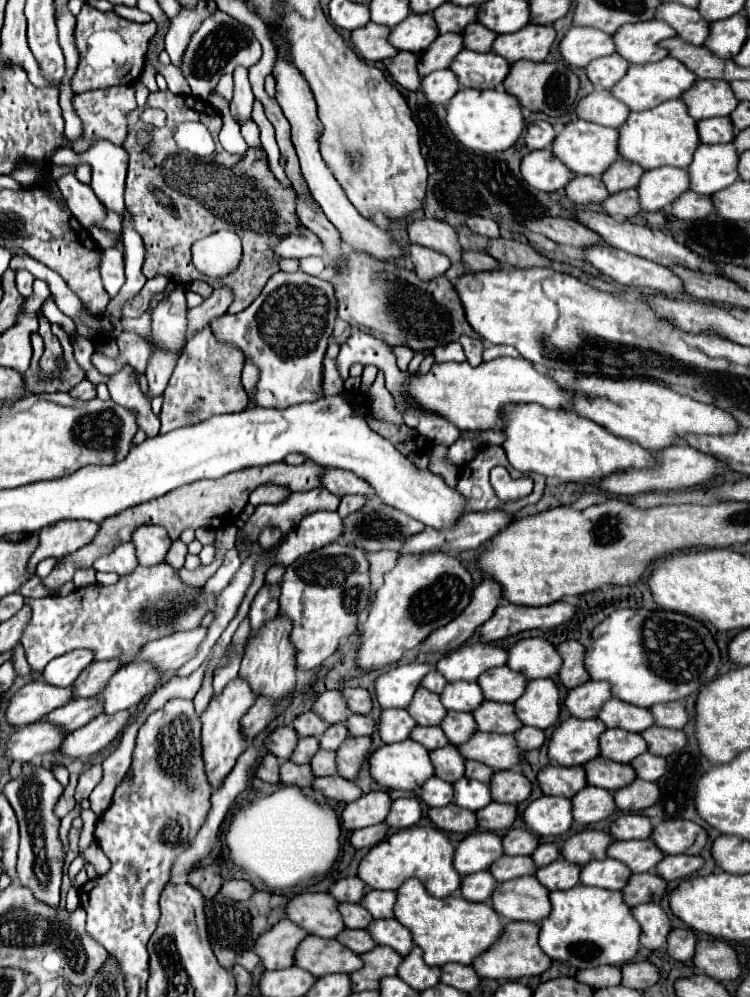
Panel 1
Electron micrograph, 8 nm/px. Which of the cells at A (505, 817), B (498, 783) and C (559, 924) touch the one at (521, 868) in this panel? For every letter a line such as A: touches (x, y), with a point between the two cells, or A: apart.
A: apart
B: apart
C: apart

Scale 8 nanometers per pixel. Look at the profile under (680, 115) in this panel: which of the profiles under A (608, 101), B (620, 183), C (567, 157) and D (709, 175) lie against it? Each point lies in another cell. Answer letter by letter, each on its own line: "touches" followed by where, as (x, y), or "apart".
A: touches (624, 121)
B: touches (633, 161)
C: touches (617, 143)
D: touches (693, 156)

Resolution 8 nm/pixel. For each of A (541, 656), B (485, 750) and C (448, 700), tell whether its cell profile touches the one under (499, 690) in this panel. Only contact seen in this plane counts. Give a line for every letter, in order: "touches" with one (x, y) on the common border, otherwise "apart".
A: touches (517, 671)
B: apart
C: touches (481, 689)

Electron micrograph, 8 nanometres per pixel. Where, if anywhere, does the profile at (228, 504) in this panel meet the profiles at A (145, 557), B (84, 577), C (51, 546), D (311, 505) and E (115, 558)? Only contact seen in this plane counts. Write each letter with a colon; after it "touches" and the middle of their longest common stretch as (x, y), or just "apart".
A: touches (155, 525)
B: touches (77, 568)
C: touches (83, 546)
D: touches (306, 491)
E: touches (111, 552)

